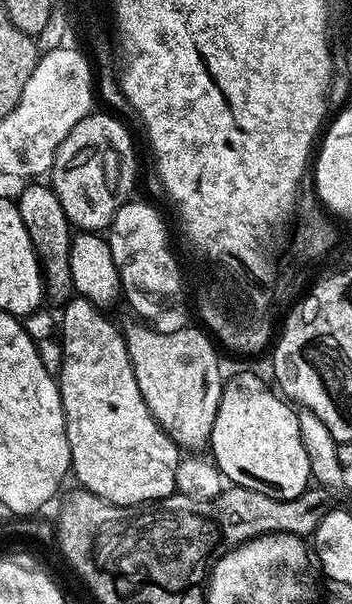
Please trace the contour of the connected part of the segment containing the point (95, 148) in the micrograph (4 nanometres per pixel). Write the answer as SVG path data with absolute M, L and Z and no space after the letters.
M90 113L78 121L59 145L51 170L51 186L59 197L59 205L63 205L70 228L104 232L119 206L117 194L121 187L132 185L136 171L133 139L115 116Z

